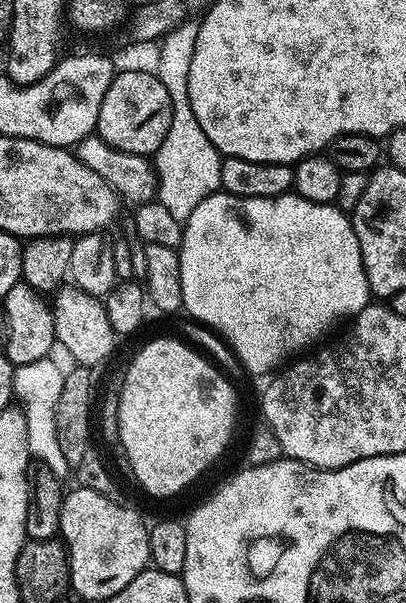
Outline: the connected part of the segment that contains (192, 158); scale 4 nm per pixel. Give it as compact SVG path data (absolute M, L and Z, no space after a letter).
M186 20L175 27L160 42L158 79L169 95L173 116L170 117L170 129L165 140L158 147L153 162L156 175L159 176L158 202L165 205L169 213L180 222L186 222L193 209L207 196L220 190L221 165L223 157L209 141L204 129L197 122L189 103L188 79L189 66L196 49L197 33L200 25L197 21Z

